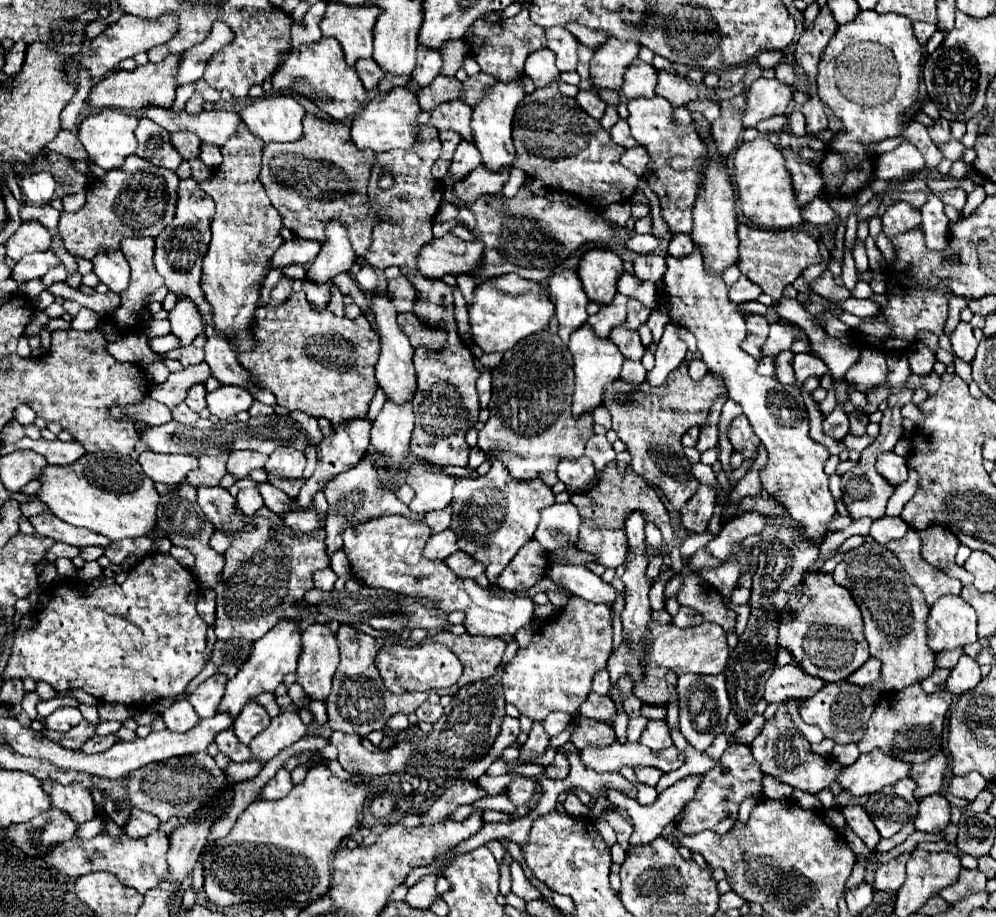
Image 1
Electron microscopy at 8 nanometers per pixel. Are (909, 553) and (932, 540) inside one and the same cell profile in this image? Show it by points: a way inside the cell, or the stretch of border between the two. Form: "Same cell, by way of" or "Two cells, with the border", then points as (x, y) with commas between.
Two cells, with the border (918, 531), (923, 558), (931, 566), (947, 574), (947, 576), (958, 578), (962, 582), (962, 587)

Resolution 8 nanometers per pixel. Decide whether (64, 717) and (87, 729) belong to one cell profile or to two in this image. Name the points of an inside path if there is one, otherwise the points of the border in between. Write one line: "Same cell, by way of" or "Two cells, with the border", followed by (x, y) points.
Two cells, with the border (45, 728), (48, 728), (49, 730), (56, 730), (60, 733), (68, 732), (71, 731), (75, 726), (78, 726), (84, 719)

